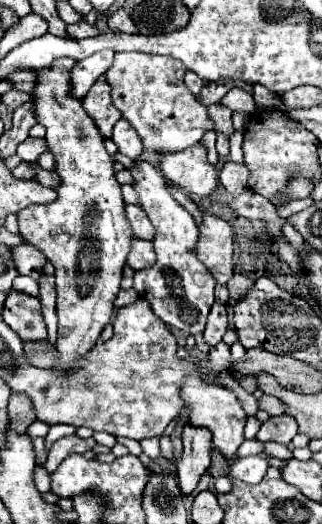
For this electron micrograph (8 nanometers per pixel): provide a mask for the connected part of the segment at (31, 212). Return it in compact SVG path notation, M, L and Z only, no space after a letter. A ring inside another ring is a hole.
M60 59L48 69L38 71L38 85L32 93L36 99L36 119L46 127L48 151L54 155L54 171L62 181L54 187L58 197L52 203L30 205L18 211L20 235L38 247L56 269L56 369L70 369L108 325L132 241L120 183L114 179L114 161L104 149L104 139L82 109L82 103L70 99L70 67L74 67L72 59Z

